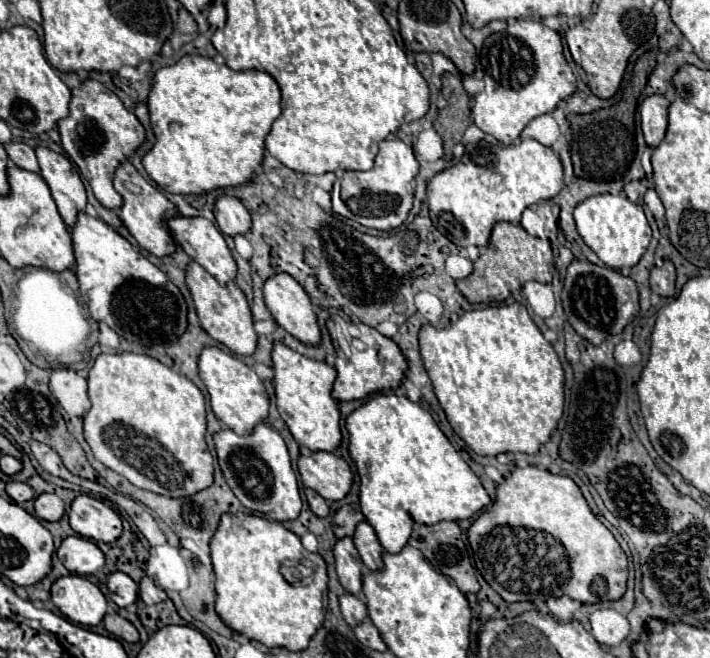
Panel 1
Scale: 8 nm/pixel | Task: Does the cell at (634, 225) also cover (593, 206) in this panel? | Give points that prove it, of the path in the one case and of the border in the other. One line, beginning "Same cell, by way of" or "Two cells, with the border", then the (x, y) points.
Same cell, by way of (620, 226)

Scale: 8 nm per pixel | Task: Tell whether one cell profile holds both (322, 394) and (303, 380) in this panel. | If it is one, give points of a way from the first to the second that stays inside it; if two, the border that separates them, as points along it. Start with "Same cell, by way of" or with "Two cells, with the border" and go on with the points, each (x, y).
Same cell, by way of (315, 397)

